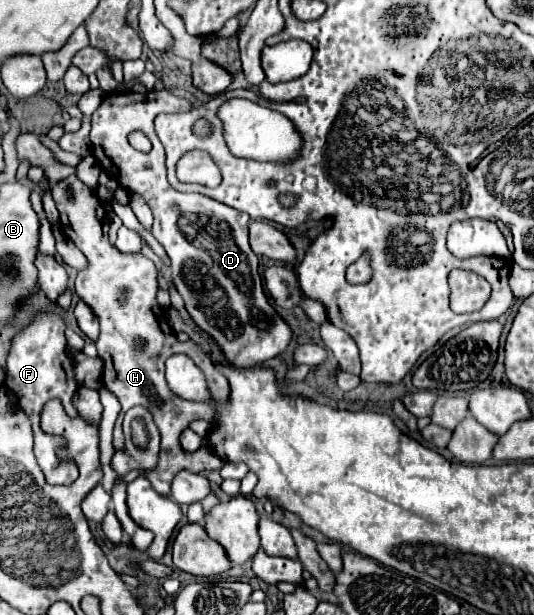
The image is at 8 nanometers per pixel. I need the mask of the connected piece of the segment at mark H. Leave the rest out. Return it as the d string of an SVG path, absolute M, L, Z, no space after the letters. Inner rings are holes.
M69 175L53 183L51 195L59 211L59 223L63 233L87 257L87 267L77 271L75 293L93 309L93 313L99 319L101 335L95 341L95 347L99 357L103 359L103 383L109 391L117 395L121 403L121 413L113 431L113 447L125 447L125 437L121 429L123 415L131 407L143 405L151 411L153 421L161 431L161 455L157 467L143 471L143 475L151 481L157 493L169 495L169 481L181 469L189 469L193 473L221 469L223 461L217 455L213 455L211 449L197 449L189 453L181 447L179 435L193 419L205 419L213 425L217 421L219 411L213 407L213 403L185 401L173 395L165 381L165 361L177 353L185 353L187 357L191 357L195 365L203 371L207 379L207 391L215 403L229 401L229 383L225 375L215 367L213 359L209 359L209 355L205 355L205 351L195 341L181 343L175 337L175 333L165 321L163 309L157 305L155 299L159 289L155 263L143 253L123 253L109 243L109 233L105 233L105 229L109 231L107 217L95 191L85 187L85 183L77 179L77 175Z

